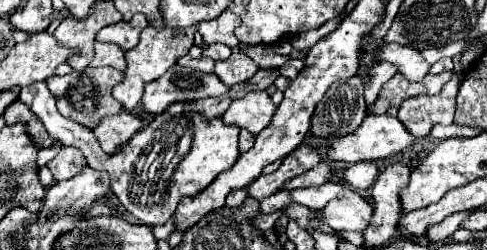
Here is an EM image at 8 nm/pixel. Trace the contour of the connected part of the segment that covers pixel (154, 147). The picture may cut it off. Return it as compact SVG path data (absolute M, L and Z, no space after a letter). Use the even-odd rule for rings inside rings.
M33 83L23 87L19 101L25 103L33 113L37 113L53 139L61 141L63 145L73 145L81 149L93 169L107 171L111 177L111 189L123 203L123 207L149 227L167 223L175 213L181 197L197 195L199 191L203 191L239 157L239 127L225 125L221 117L207 119L187 101L173 103L169 109L165 109L165 113L157 115L149 125L135 133L133 139L115 155L103 155L103 149L97 145L97 139L89 129L65 119L57 111L55 97L45 83Z

